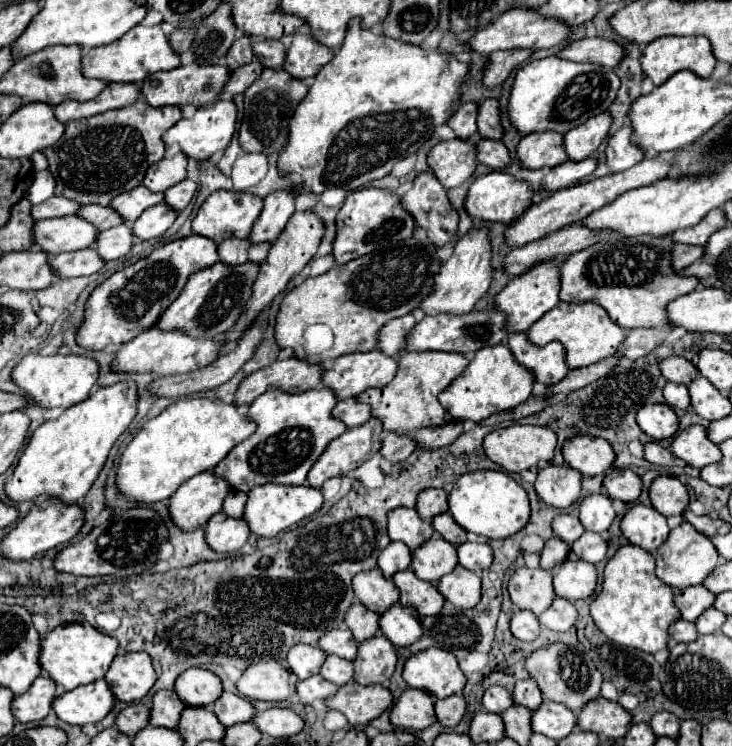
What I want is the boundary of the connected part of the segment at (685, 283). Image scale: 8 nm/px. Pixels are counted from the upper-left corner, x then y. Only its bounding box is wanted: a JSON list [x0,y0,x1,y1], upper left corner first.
[559,238,697,328]

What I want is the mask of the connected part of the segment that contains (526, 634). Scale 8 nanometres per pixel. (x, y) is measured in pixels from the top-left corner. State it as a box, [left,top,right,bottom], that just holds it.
[511,610,539,642]

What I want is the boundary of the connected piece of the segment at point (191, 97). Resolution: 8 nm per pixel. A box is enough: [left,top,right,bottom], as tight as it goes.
[141,66,229,108]

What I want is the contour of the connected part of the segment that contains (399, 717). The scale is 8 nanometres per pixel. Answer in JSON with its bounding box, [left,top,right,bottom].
[391,688,437,730]

